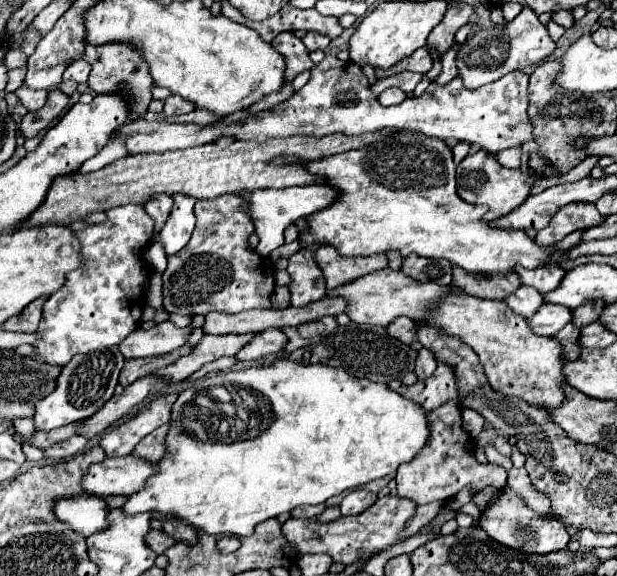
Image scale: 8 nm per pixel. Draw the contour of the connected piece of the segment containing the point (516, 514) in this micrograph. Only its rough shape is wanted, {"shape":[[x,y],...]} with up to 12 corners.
{"shape":[[502,488],[476,524],[520,552],[550,554],[570,534]]}

